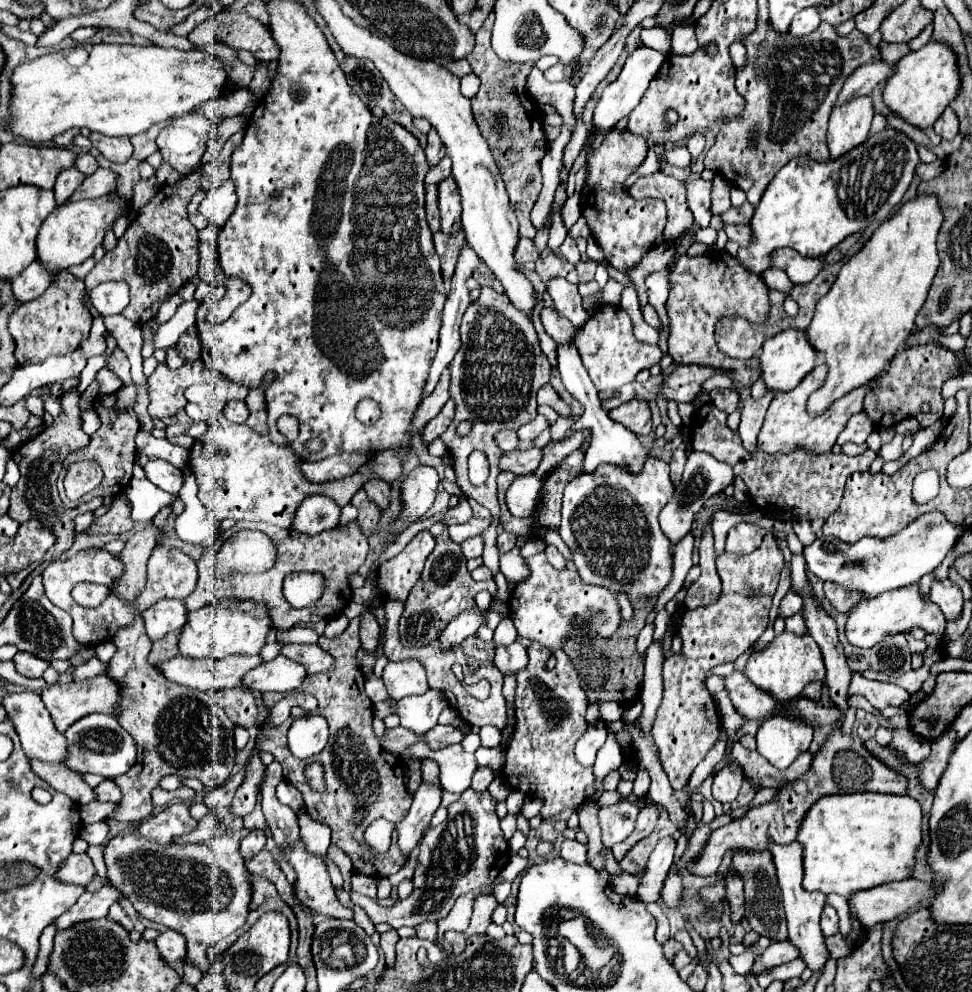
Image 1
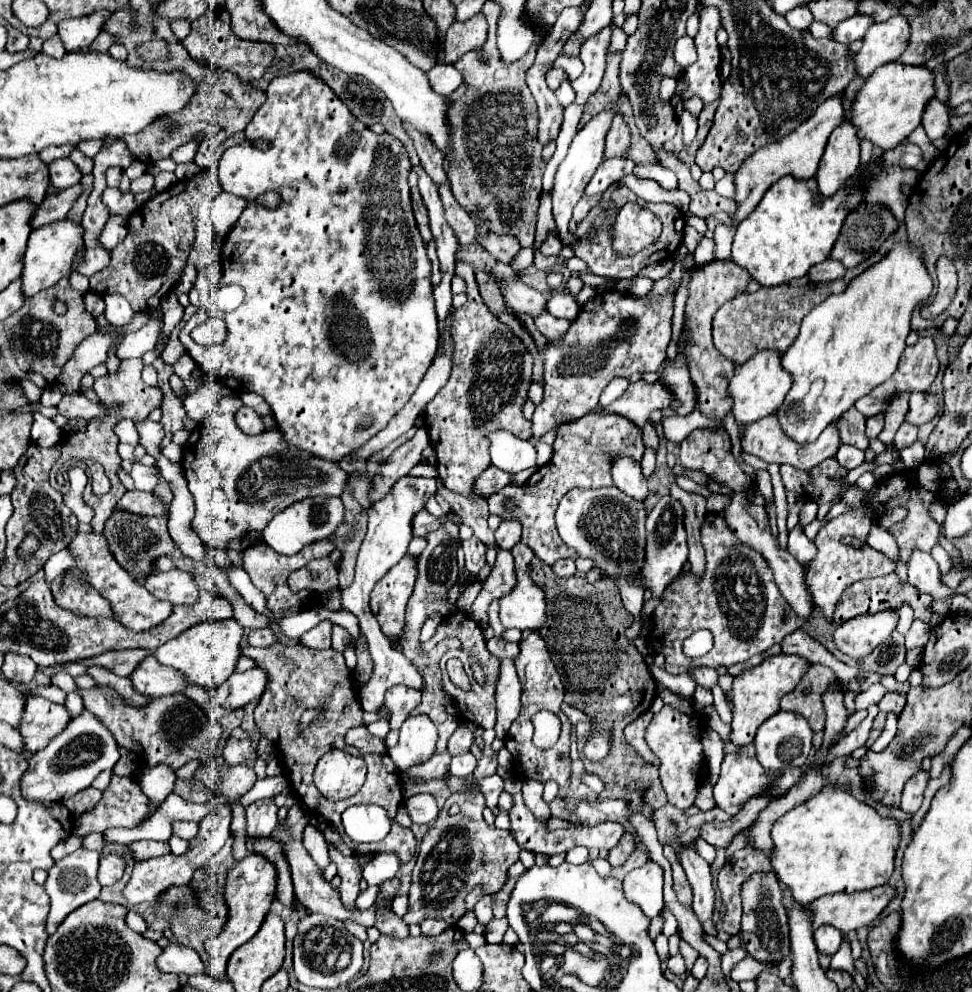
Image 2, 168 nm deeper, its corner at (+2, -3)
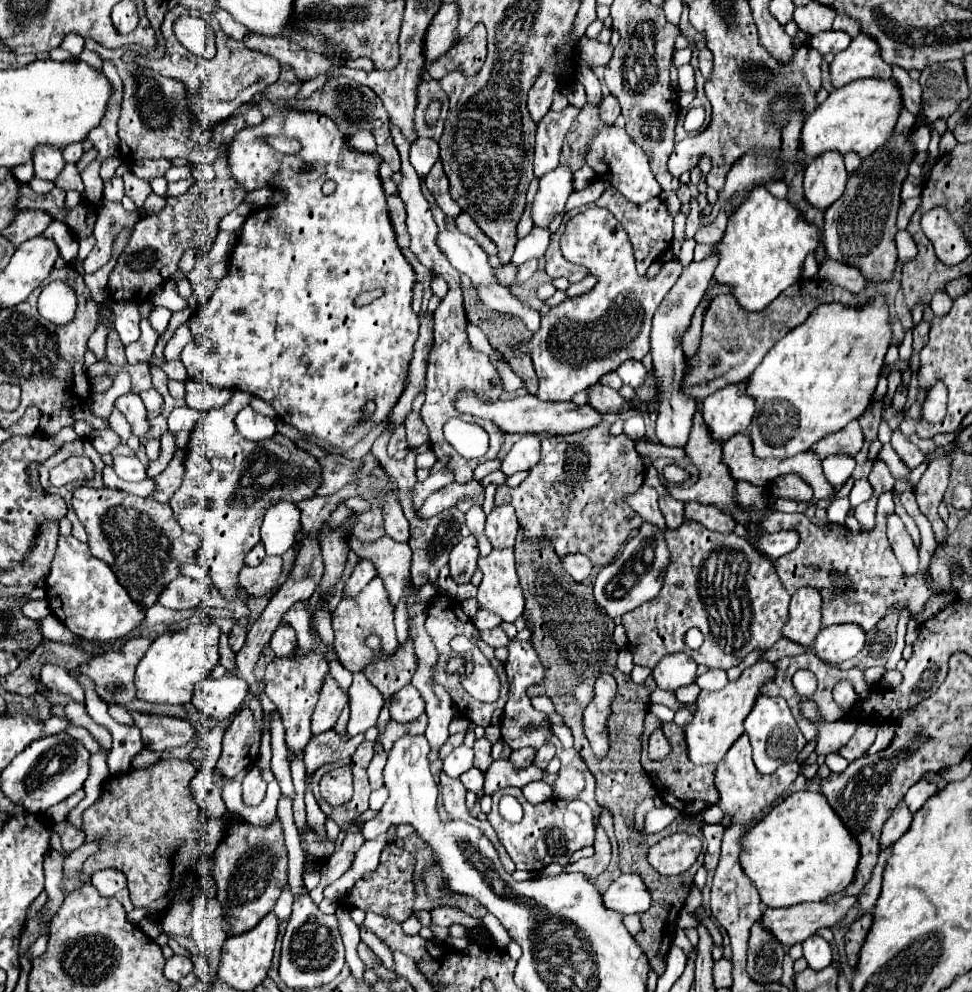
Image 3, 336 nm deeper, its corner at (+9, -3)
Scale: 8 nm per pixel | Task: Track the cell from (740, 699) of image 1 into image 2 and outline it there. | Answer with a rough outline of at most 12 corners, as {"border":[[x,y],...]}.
{"border":[[701,667],[691,671],[697,685],[713,689],[719,673],[715,669]]}

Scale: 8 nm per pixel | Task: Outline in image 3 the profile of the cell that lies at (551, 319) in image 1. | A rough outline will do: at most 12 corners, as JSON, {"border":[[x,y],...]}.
{"border":[[444,229],[438,249],[474,283],[494,281],[488,255],[468,235]]}

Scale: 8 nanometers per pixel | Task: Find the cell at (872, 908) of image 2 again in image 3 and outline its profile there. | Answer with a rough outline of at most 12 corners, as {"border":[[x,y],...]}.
{"border":[[856,897],[766,909],[762,927],[784,947],[832,927]]}

